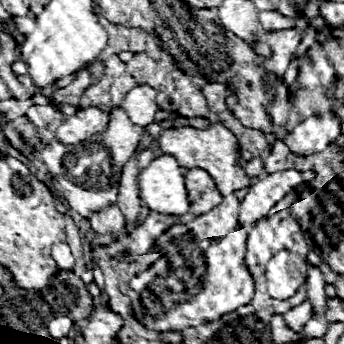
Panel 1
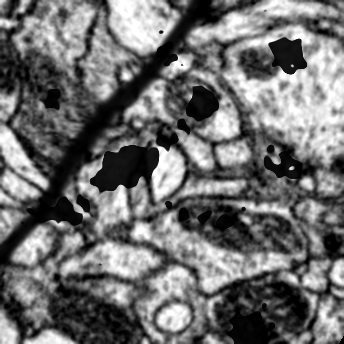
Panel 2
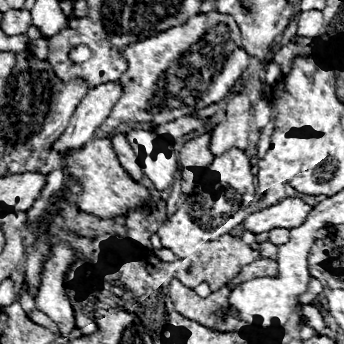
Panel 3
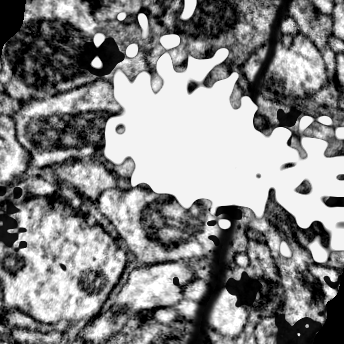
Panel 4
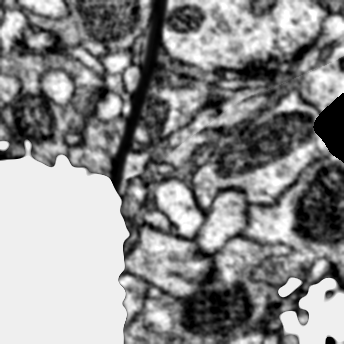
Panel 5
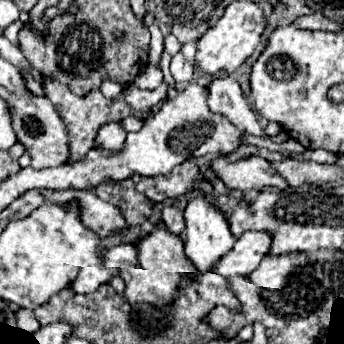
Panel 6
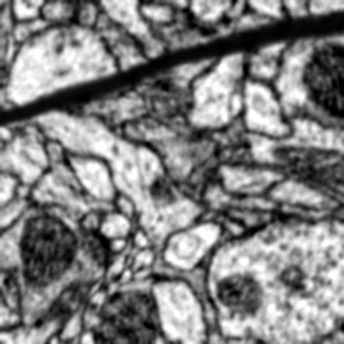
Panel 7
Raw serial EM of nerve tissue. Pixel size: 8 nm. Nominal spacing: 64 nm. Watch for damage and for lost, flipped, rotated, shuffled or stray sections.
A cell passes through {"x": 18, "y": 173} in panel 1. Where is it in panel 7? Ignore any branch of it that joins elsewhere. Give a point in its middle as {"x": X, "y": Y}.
{"x": 244, "y": 280}

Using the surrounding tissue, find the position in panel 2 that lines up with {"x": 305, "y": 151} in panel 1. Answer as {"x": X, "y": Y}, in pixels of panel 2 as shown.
{"x": 33, "y": 252}

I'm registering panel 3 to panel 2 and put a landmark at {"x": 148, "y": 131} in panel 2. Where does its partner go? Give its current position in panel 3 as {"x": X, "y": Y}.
{"x": 169, "y": 212}

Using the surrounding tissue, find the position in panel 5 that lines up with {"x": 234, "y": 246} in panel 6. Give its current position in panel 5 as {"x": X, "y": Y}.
{"x": 214, "y": 207}

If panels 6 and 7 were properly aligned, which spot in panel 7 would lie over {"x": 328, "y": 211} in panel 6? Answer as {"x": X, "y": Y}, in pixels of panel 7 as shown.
{"x": 320, "y": 163}

